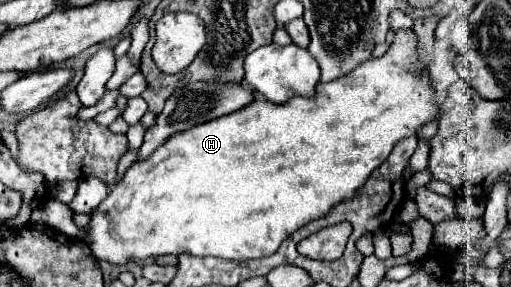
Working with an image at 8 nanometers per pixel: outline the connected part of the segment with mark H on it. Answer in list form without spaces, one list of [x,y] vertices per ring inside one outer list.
[[[399,31],[383,57],[361,63],[357,71],[333,83],[319,83],[315,99],[297,97],[283,105],[257,99],[233,115],[175,133],[145,161],[135,161],[101,201],[101,207],[93,209],[83,239],[91,249],[91,257],[125,265],[133,259],[145,261],[169,253],[221,257],[229,261],[273,255],[293,231],[321,217],[333,203],[349,199],[389,157],[389,151],[399,139],[417,133],[433,117],[439,119],[441,113],[433,79],[411,73],[411,67],[429,71],[417,63],[417,37],[413,31]]]

